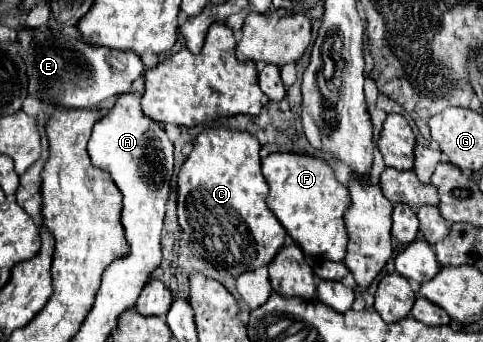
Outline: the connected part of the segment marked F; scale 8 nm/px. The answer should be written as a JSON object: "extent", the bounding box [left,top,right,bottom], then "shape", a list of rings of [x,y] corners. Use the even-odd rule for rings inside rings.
{"extent":[261,151,351,261],"shape":[[[279,151],[261,159],[261,171],[269,183],[269,209],[303,253],[311,257],[327,257],[329,261],[343,261],[349,243],[343,213],[349,207],[351,197],[349,189],[337,181],[333,169],[319,157]]]}

